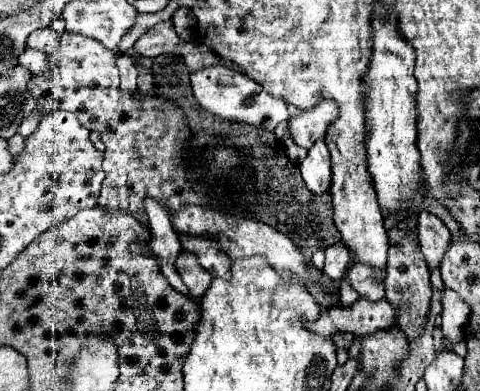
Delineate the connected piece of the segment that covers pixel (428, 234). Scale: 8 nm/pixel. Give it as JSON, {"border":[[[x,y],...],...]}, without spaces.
{"border":[[[422,211],[418,215],[418,243],[428,267],[434,269],[440,265],[440,259],[450,243],[450,231],[434,213]]]}

